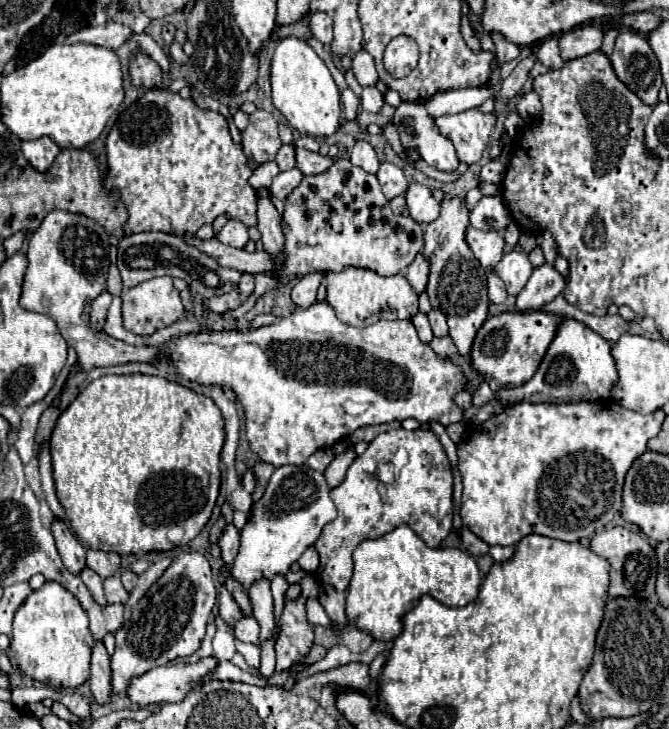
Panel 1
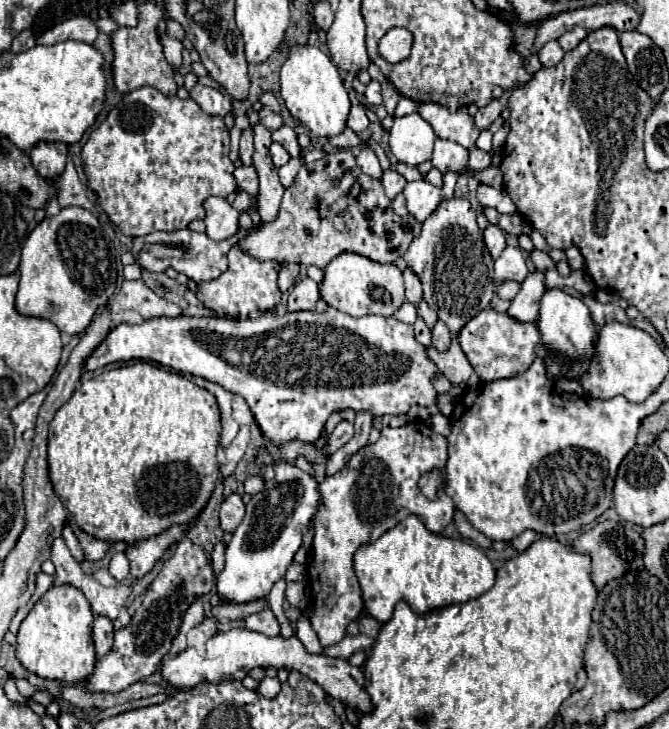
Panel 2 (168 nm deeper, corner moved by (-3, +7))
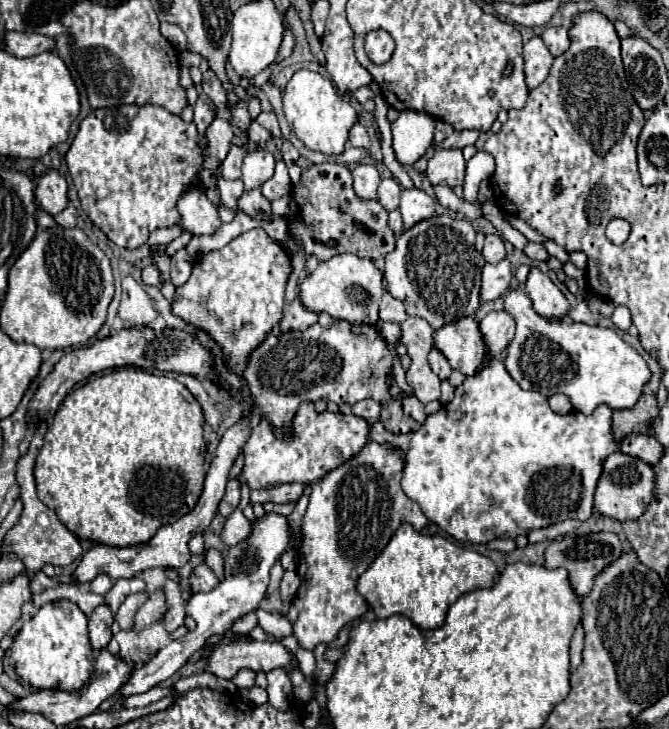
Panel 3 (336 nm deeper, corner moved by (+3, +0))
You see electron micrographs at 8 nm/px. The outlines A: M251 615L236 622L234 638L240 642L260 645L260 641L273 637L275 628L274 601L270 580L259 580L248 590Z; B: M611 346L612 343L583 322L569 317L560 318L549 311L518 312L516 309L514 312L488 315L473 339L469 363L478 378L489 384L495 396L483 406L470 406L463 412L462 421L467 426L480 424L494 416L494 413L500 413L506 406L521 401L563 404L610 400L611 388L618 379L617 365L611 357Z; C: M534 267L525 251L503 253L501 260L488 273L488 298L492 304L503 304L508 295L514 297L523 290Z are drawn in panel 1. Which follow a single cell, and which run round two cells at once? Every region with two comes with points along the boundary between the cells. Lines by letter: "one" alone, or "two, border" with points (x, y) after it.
A: two, border (251, 613), (259, 624), (260, 640)
B: two, border (561, 318), (533, 375), (525, 383), (506, 387), (495, 393)
C: two, border (489, 271), (493, 272), (503, 282), (508, 294)

